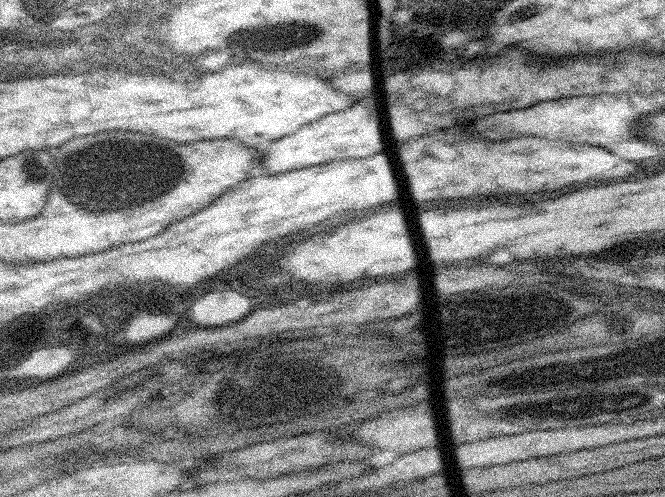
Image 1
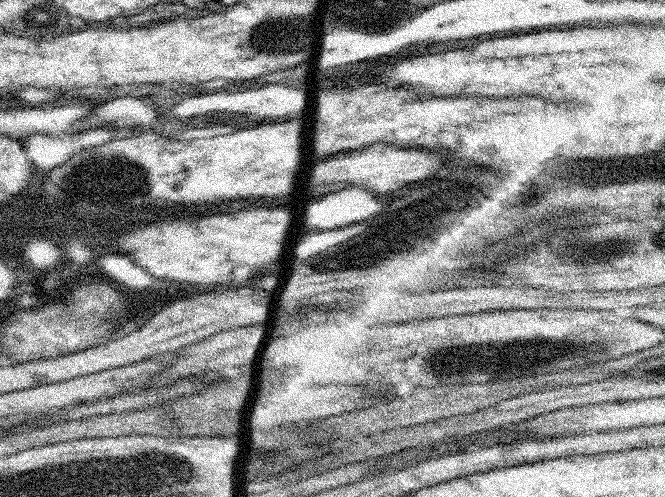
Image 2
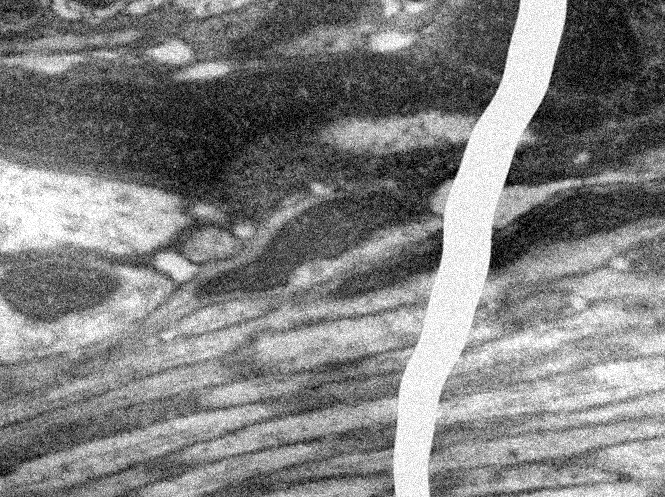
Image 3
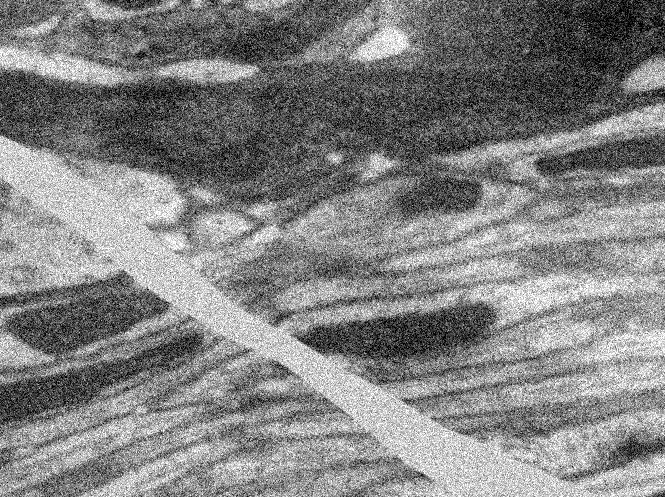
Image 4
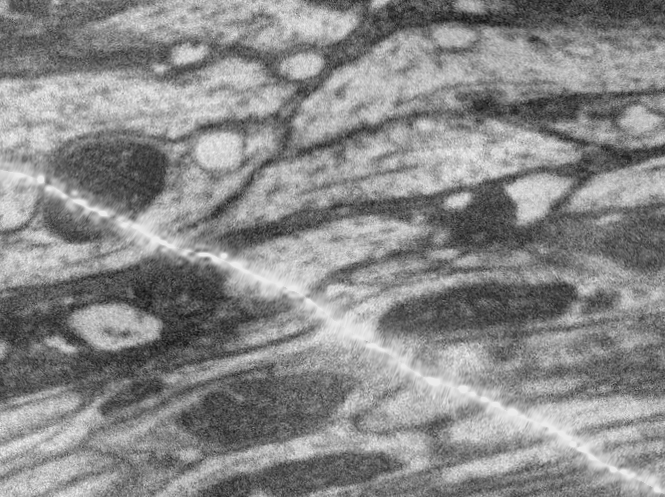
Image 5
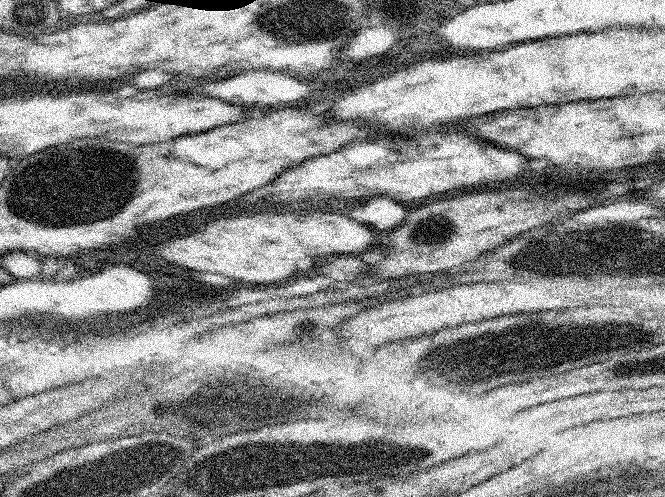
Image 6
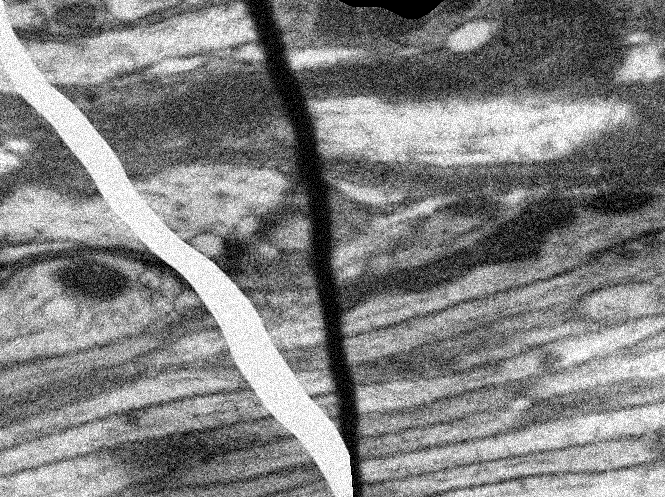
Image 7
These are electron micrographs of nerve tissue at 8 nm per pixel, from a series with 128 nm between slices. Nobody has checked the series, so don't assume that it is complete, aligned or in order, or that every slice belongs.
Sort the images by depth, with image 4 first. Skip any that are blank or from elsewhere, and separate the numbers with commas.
4, 3, 7, 2, 6, 5, 1

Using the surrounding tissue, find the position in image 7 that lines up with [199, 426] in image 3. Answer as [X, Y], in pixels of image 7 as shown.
[237, 435]

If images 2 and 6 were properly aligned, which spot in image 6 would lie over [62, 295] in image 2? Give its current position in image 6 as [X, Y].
[30, 276]

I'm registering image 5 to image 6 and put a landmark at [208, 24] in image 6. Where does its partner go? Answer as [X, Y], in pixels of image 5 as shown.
[228, 5]

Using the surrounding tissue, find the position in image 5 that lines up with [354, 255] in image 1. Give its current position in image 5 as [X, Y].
[320, 261]

